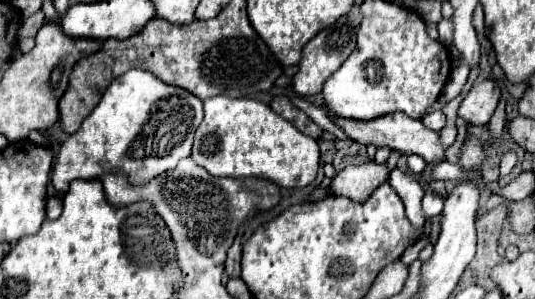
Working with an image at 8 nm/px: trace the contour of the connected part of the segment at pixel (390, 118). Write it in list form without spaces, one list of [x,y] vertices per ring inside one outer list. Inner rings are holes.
[[[329,113],[329,119],[343,129],[343,133],[353,139],[353,141],[359,141],[363,145],[375,145],[375,147],[391,147],[391,149],[399,149],[401,153],[417,153],[421,155],[427,163],[435,163],[437,159],[445,159],[445,151],[439,143],[439,135],[431,129],[427,129],[419,119],[411,119],[407,117],[405,113],[389,113],[389,115],[383,115],[383,117],[377,117],[377,119],[371,119],[371,121],[351,121],[351,119],[343,119],[343,117],[337,117],[333,113]]]

